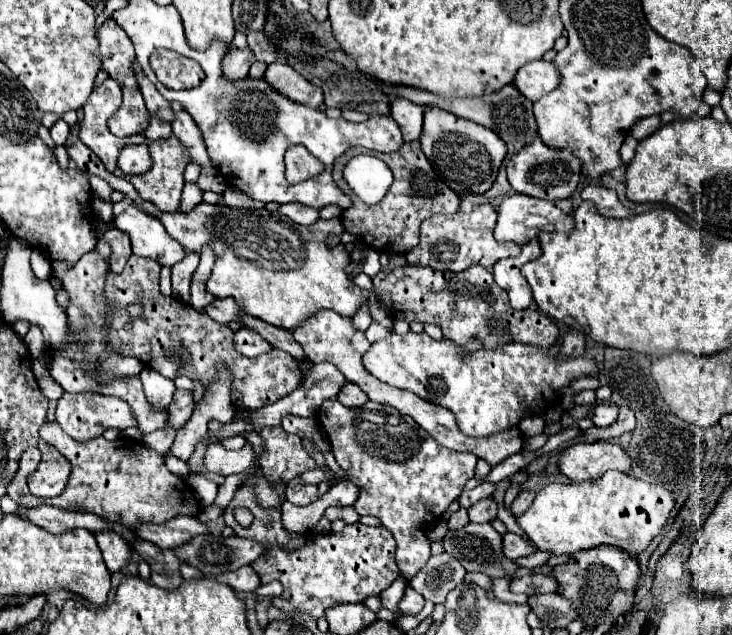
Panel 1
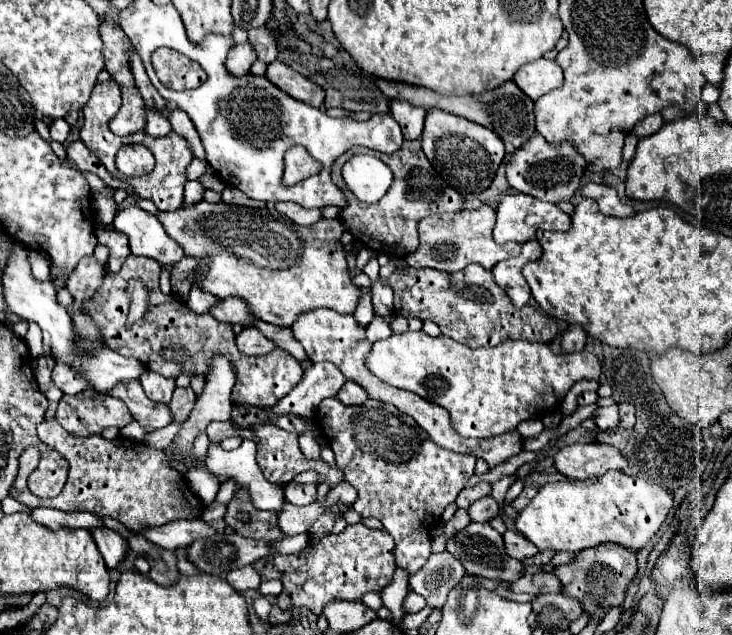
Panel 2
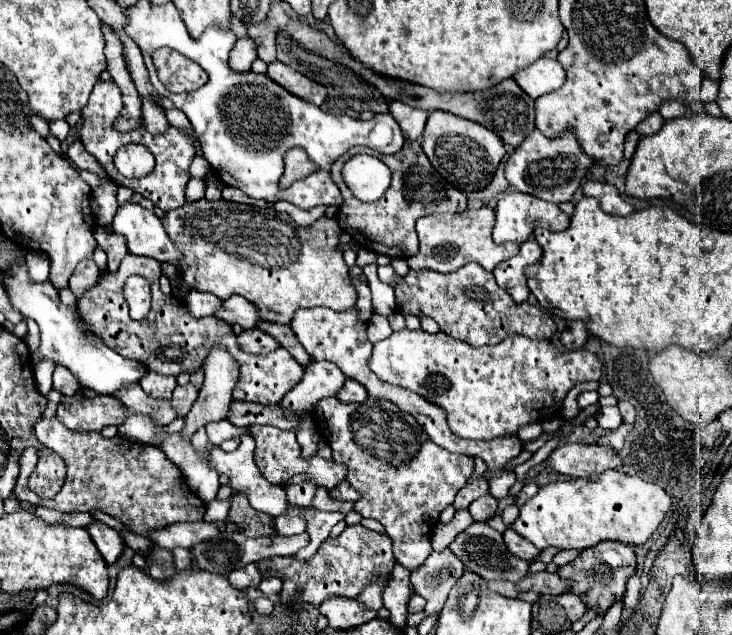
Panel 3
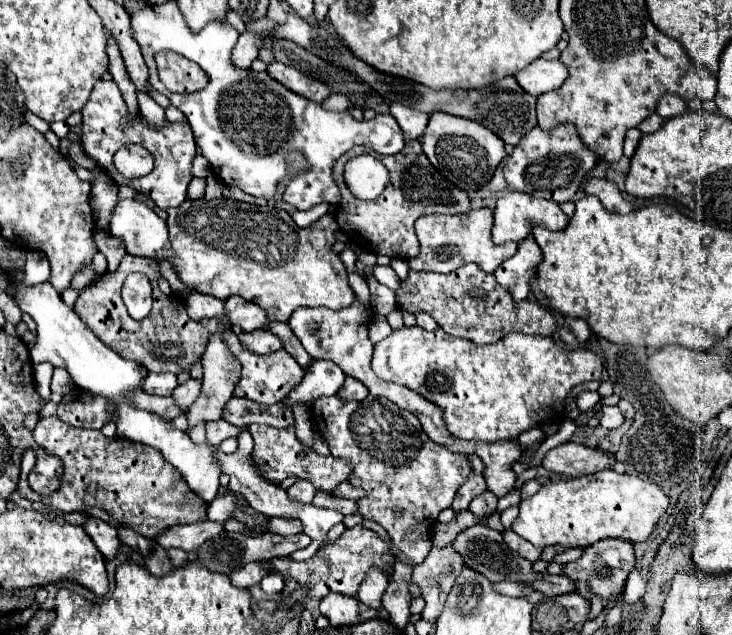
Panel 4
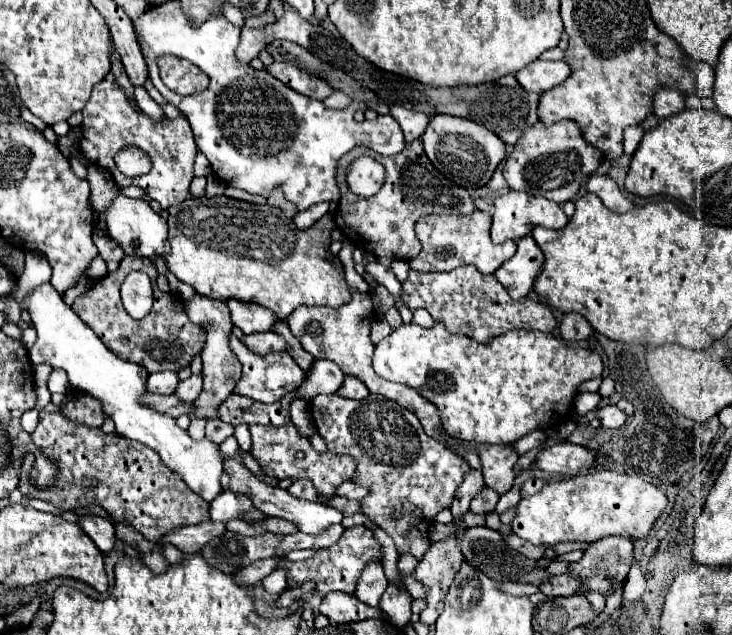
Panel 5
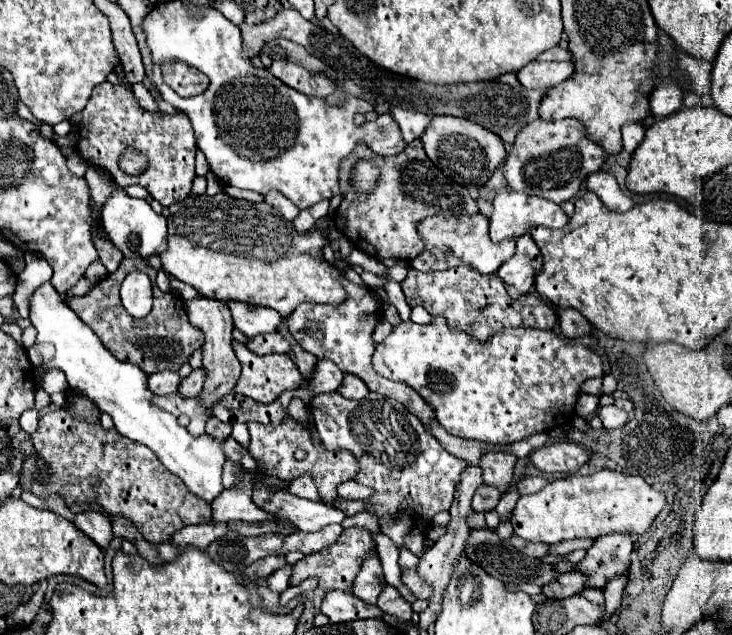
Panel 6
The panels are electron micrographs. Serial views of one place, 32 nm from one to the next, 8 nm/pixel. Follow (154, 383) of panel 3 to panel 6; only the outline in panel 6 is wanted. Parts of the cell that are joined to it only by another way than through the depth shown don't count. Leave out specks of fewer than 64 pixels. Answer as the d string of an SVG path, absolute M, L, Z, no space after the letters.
M164 370L164 372L156 372L148 378L148 386L154 394L172 394L178 390L182 382L182 376L178 372L172 372L172 370Z

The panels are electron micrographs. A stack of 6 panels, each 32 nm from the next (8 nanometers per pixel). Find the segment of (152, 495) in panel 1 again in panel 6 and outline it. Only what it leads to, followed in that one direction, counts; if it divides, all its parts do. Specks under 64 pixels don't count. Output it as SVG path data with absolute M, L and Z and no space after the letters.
M60 408L40 418L32 442L36 456L48 468L48 480L38 476L36 466L34 470L22 470L20 480L24 488L40 498L62 494L68 506L84 500L100 504L108 514L128 516L150 544L168 542L174 532L188 524L212 520L210 504L189 492L178 476L160 464L148 446L124 438L116 428L104 430L100 422L78 420L70 410Z

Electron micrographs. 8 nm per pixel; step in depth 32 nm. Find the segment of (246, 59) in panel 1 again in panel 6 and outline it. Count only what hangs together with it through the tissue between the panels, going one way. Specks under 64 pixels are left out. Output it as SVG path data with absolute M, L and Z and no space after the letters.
M284 8L262 24L252 26L252 24L242 22L240 30L242 30L242 40L244 40L244 52L248 58L254 58L266 40L288 38L296 44L302 44L312 56L320 58L326 66L330 66L336 72L342 72L346 78L350 78L364 90L372 92L376 98L388 102L390 106L416 110L416 112L422 112L428 116L448 114L448 116L466 118L466 120L472 120L472 122L488 128L490 132L498 134L504 142L510 142L510 144L516 138L516 132L520 132L520 128L524 124L530 124L532 120L538 118L538 106L548 92L546 88L538 88L538 90L524 88L518 82L514 72L506 72L506 74L498 76L496 80L470 82L470 84L448 84L448 86L428 84L428 82L420 82L414 78L406 78L406 76L400 76L400 74L394 74L394 72L388 72L380 66L376 66L372 60L368 60L364 54L360 54L352 46L352 42L348 42L342 34L332 34L332 32L324 30L322 26L304 20L302 14L294 8L288 8L288 10Z

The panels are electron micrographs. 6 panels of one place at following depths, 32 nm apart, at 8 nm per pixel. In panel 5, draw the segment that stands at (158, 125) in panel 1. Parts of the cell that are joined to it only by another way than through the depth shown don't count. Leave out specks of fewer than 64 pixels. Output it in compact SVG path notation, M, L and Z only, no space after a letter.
M136 86L136 88L134 88L134 98L136 98L138 108L144 110L144 112L148 112L148 116L152 116L154 120L158 120L160 116L164 116L162 108L160 108L152 98L150 98L150 94L146 92L144 86Z

